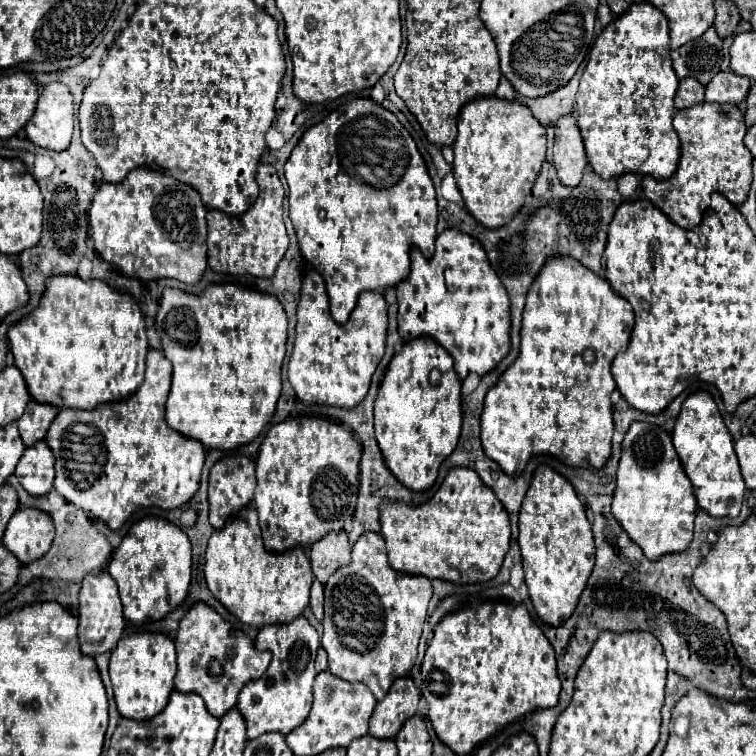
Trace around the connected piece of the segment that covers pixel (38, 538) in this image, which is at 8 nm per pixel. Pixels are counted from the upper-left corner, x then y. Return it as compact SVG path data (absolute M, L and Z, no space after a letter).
M20 507L8 521L2 545L14 553L20 563L32 563L50 549L52 539L54 525L48 513Z

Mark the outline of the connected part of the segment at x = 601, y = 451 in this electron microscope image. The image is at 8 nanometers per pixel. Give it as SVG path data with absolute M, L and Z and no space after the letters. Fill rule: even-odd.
M548 257L546 263L542 265L542 269L538 271L538 275L534 277L528 297L526 297L526 307L524 307L524 319L522 319L522 331L520 331L520 353L516 357L516 361L500 375L500 379L496 381L496 385L486 393L486 401L484 401L484 411L482 411L482 447L484 453L488 457L492 457L508 475L514 475L518 471L524 469L524 465L528 463L528 459L532 455L538 453L546 453L546 455L554 455L558 457L564 465L570 467L600 467L604 465L604 461L608 459L610 453L610 441L612 441L612 433L614 433L614 423L612 423L612 401L610 395L616 389L614 379L610 375L610 365L614 361L614 357L626 349L628 339L630 339L630 331L634 325L634 311L632 305L622 299L620 295L616 295L612 291L612 287L598 277L594 271L590 271L586 265L582 265L580 261L572 259L572 257ZM592 349L594 351L594 361L586 363L584 361L584 351Z

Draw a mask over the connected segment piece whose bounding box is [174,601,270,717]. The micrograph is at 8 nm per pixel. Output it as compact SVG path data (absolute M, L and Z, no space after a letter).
M202 601L194 603L184 613L174 641L178 651L178 671L174 677L176 691L198 693L214 717L222 717L228 709L232 709L240 689L248 681L262 677L270 663L268 651L258 651L246 633L224 621L210 605Z

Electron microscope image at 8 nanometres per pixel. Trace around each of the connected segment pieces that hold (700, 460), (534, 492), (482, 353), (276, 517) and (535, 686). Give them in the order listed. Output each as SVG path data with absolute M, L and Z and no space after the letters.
M698 391L682 403L680 415L676 417L676 425L672 431L672 439L682 467L694 485L698 505L712 517L738 517L746 491L744 479L734 453L732 435L726 429L714 399L706 391Z
M548 465L538 467L522 501L518 543L526 585L538 617L548 625L562 625L572 615L594 567L594 537L576 489Z
M446 229L438 235L436 251L430 259L414 247L410 251L410 261L410 275L396 285L398 333L402 335L402 339L436 339L454 359L454 369L460 379L464 379L468 373L484 375L488 373L488 369L494 369L510 351L510 301L500 277L496 277L496 271L490 267L482 245L474 237L458 229Z
M314 415L288 417L286 421L272 425L260 447L256 459L256 495L254 505L260 517L264 547L272 551L284 551L292 547L308 547L328 531L340 531L346 517L352 517L358 495L360 459L364 447L354 433L334 421Z
M486 601L478 607L478 611L450 611L436 625L422 663L420 691L428 703L428 719L440 741L458 755L470 755L492 733L524 713L558 703L560 679L556 673L556 655L542 629L532 621L524 603Z

